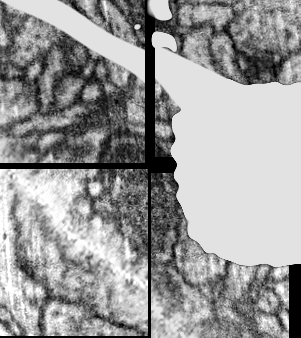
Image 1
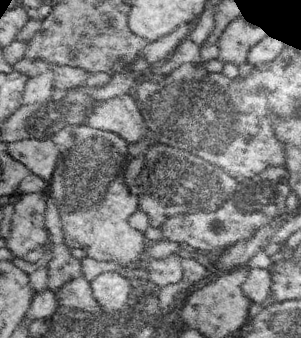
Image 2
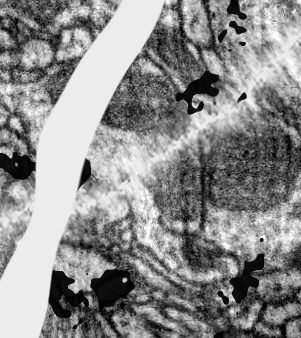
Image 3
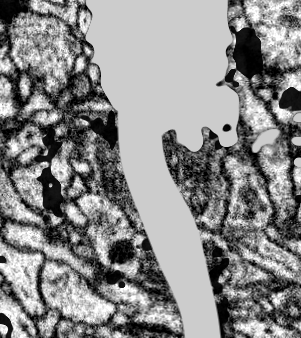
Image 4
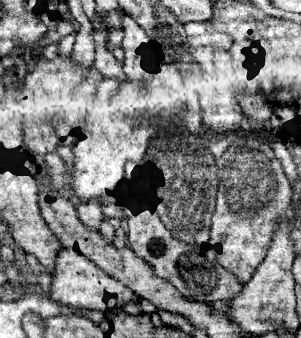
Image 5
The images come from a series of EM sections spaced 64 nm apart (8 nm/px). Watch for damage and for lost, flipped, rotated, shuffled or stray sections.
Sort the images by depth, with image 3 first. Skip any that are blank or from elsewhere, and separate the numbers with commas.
3, 2, 5, 1, 4

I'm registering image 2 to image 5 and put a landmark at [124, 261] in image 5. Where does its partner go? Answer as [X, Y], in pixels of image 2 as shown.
[216, 260]

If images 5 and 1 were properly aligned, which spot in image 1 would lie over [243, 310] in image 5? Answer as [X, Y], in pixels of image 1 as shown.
[206, 331]

